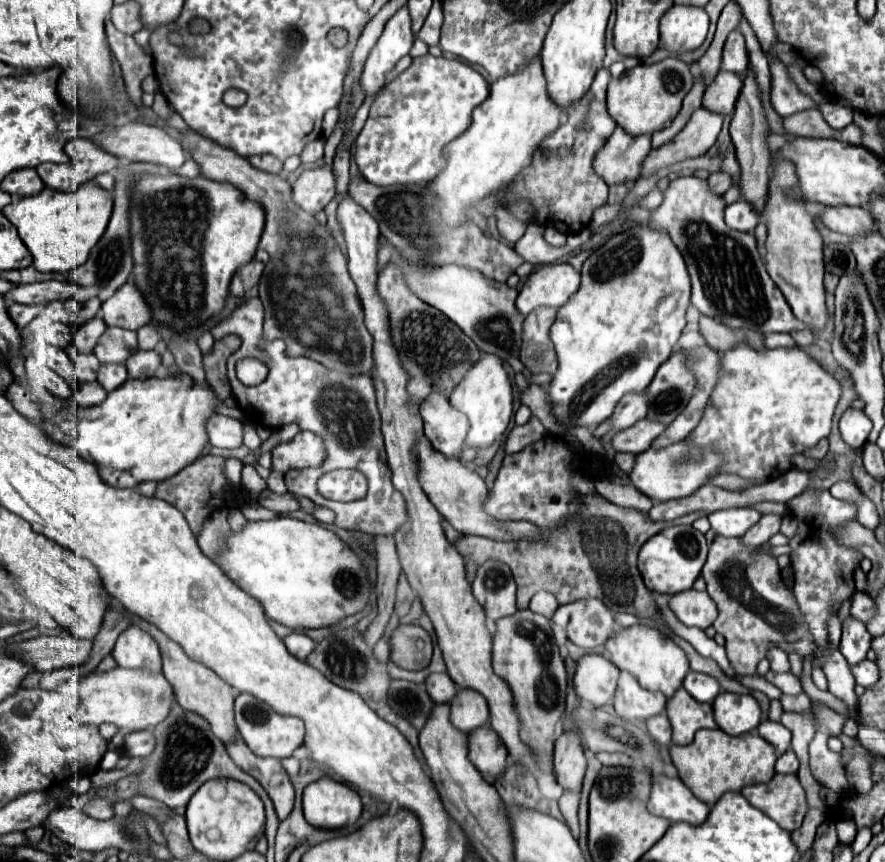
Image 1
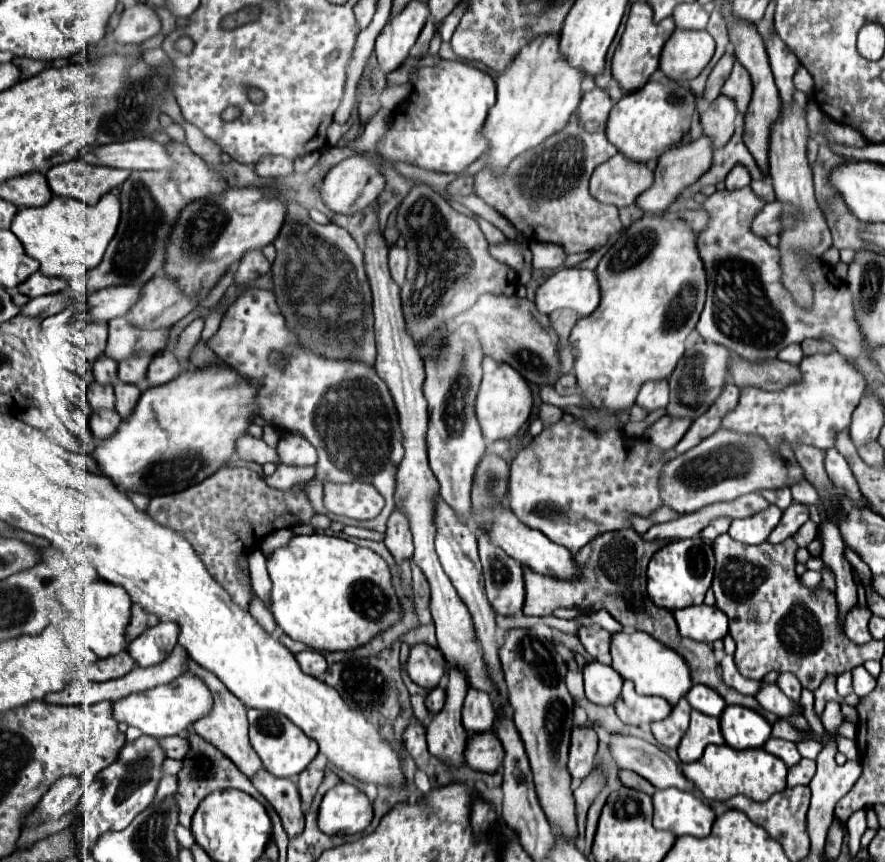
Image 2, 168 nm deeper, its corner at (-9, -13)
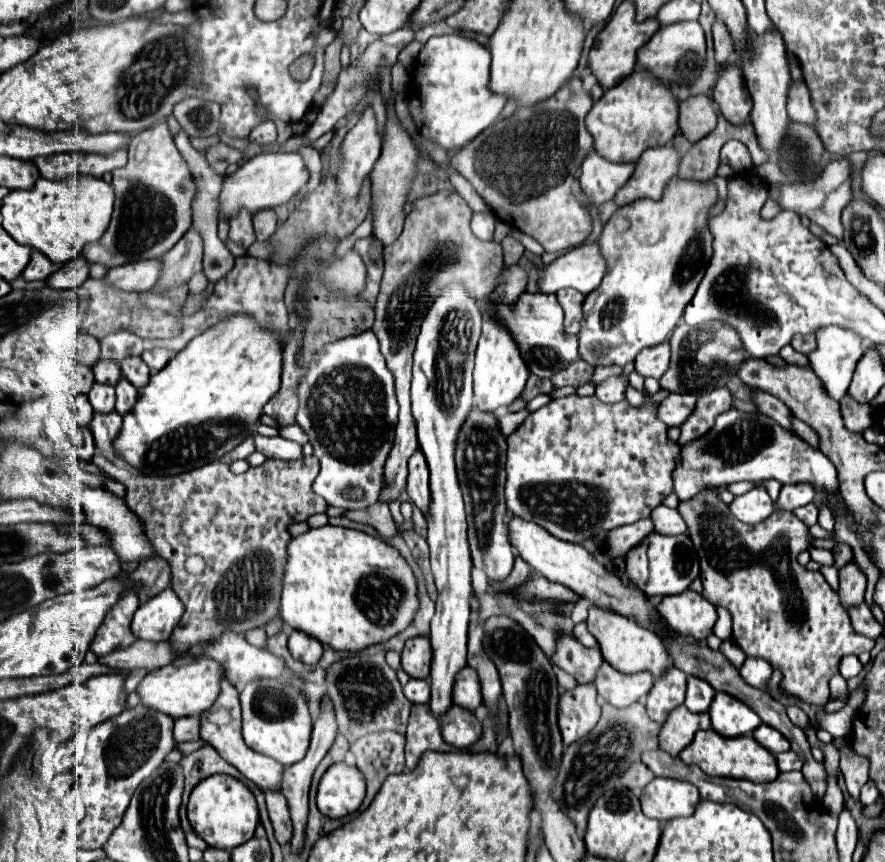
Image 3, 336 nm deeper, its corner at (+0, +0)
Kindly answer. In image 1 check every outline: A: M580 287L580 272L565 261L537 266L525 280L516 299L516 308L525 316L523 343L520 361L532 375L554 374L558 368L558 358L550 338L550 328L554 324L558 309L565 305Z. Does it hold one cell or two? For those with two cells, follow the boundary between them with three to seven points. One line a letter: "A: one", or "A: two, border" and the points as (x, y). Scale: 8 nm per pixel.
A: two, border (558, 308), (539, 306), (525, 317)

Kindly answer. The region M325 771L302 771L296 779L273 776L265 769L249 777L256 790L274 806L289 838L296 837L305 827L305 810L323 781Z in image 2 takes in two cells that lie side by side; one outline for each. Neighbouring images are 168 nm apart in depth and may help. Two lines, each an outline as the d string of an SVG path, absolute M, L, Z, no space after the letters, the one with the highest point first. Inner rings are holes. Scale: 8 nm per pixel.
M265 769L257 770L249 777L256 790L264 794L274 806L289 838L296 837L305 827L305 808L300 798L296 779L273 776Z
M302 771L296 777L303 808L307 809L311 805L314 794L321 785L320 781L323 781L324 773L325 771Z

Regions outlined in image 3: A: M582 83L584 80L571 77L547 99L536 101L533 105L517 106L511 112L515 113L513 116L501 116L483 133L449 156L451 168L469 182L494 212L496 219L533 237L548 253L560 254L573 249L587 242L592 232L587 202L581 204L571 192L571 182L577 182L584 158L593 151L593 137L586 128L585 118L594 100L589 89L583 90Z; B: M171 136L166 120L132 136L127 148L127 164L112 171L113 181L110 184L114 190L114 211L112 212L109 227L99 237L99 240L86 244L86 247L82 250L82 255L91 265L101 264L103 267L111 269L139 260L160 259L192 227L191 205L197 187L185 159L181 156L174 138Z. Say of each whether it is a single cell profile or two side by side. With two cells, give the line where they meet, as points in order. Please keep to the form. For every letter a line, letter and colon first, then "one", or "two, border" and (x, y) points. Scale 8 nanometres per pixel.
A: one
B: one

